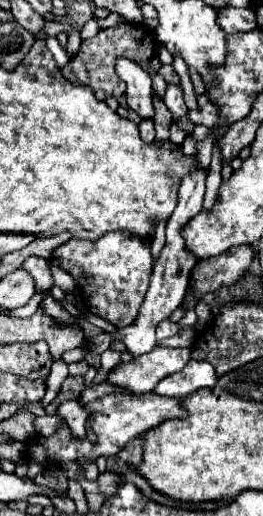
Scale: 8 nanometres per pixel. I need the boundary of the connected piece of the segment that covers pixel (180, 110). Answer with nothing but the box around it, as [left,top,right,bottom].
[163,84,187,122]

